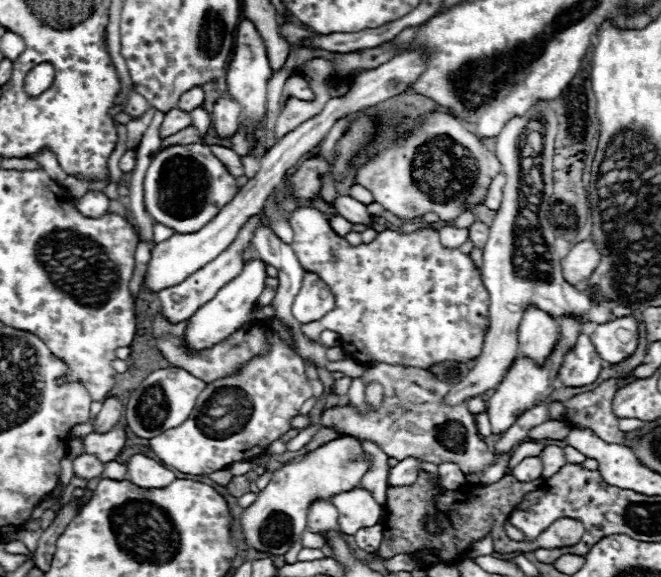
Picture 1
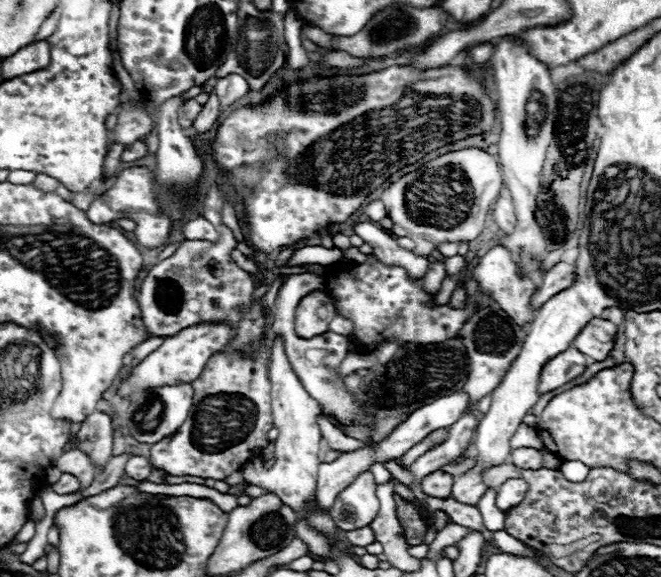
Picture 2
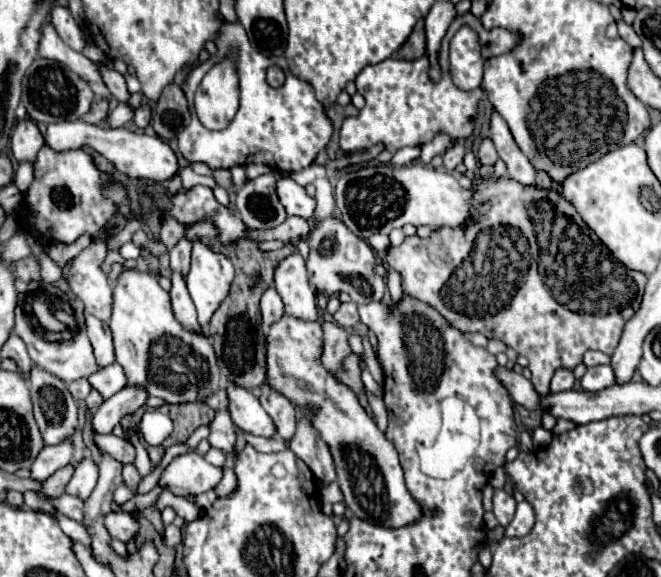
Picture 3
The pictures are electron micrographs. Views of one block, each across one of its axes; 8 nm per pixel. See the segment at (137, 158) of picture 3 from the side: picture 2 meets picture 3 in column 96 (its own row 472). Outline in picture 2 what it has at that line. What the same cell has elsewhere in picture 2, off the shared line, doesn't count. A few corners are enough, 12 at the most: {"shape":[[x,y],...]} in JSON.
{"shape":[[144,456],[126,462],[126,474],[134,480],[146,480],[152,464]]}

